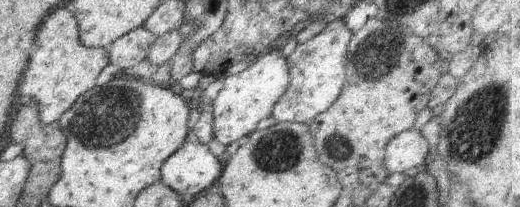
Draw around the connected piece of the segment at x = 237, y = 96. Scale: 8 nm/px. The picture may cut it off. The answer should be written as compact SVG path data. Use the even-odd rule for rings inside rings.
M271 51L261 56L241 73L227 75L223 80L223 89L210 107L214 115L213 138L225 146L233 142L243 142L256 131L257 124L262 119L272 115L273 107L289 85L289 67L280 51Z

